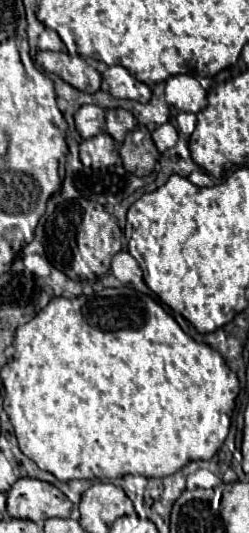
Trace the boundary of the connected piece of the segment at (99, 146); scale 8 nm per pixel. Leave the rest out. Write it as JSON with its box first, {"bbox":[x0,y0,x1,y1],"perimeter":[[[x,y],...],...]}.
{"bbox":[79,133,119,168],"perimeter":[[[101,133],[84,141],[79,149],[79,156],[84,167],[107,168],[114,165],[119,159],[115,142],[107,133]]]}

